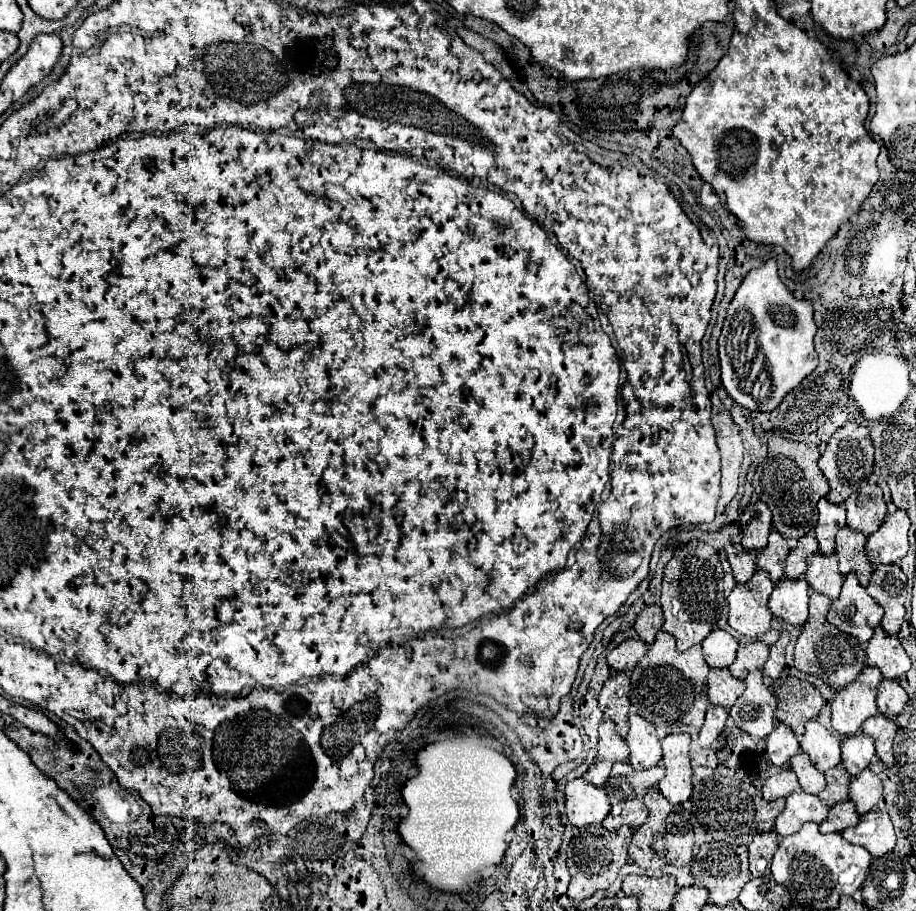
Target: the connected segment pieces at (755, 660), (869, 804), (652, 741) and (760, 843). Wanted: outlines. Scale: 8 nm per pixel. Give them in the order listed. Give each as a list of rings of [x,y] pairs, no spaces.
[[[761,641],[747,643],[747,645],[737,649],[737,659],[731,663],[729,671],[737,679],[745,679],[747,673],[751,673],[755,669],[761,669],[765,665],[767,657],[769,657],[769,647],[765,643],[761,643]]]
[[[869,769],[855,775],[851,779],[849,789],[851,789],[849,799],[855,801],[859,815],[865,815],[867,811],[871,811],[877,805],[877,801],[881,799],[881,793],[883,793],[883,785],[881,785],[879,777],[875,773],[871,773]]]
[[[639,715],[629,717],[629,735],[627,745],[631,749],[629,763],[635,771],[655,767],[661,761],[661,745],[655,735],[655,727]]]
[[[775,831],[759,833],[749,843],[749,871],[753,877],[769,875],[769,863],[777,851]]]

